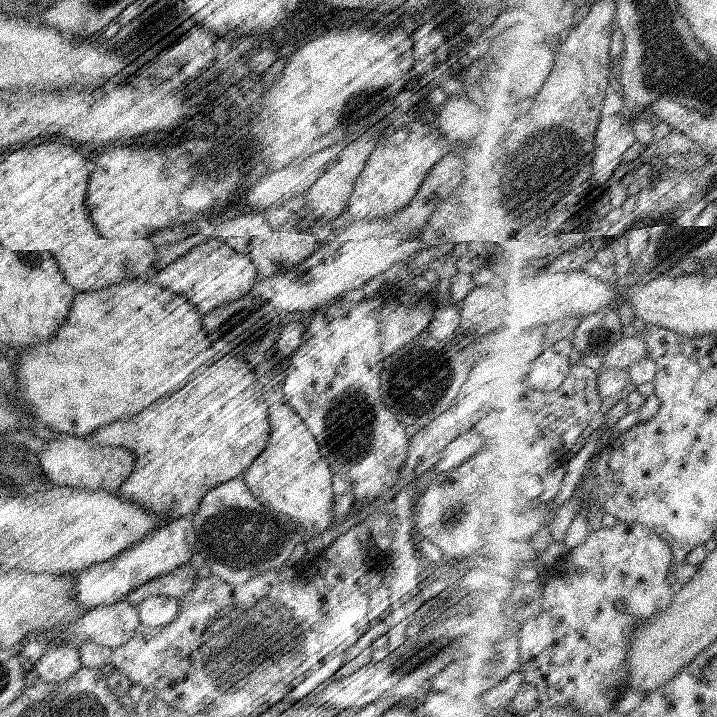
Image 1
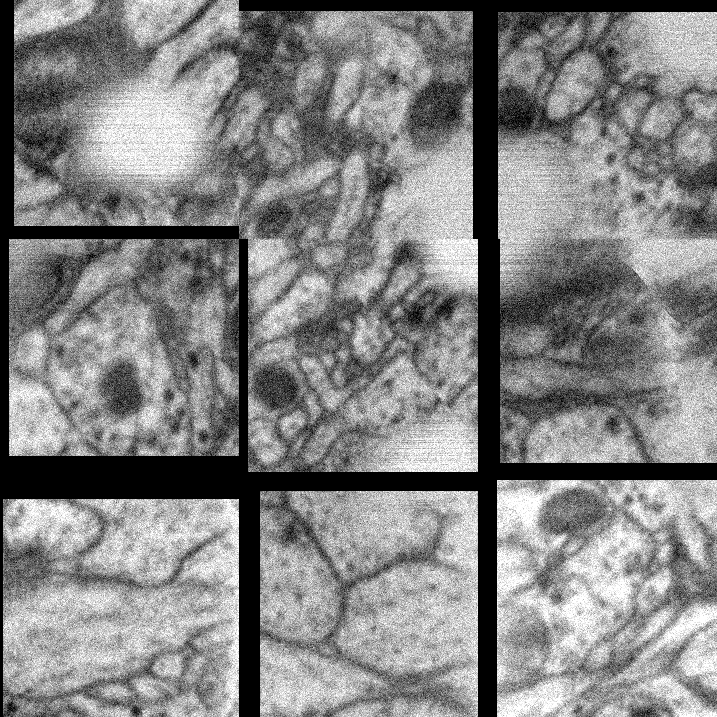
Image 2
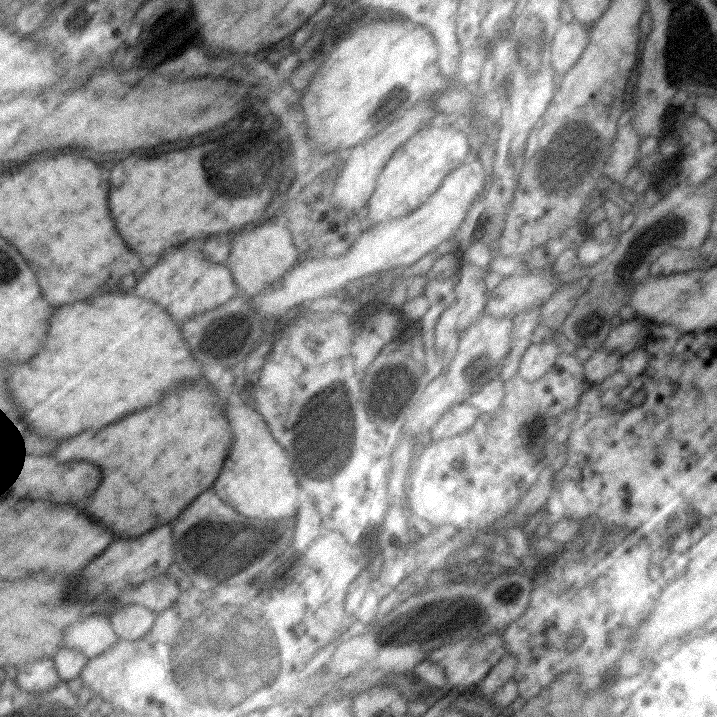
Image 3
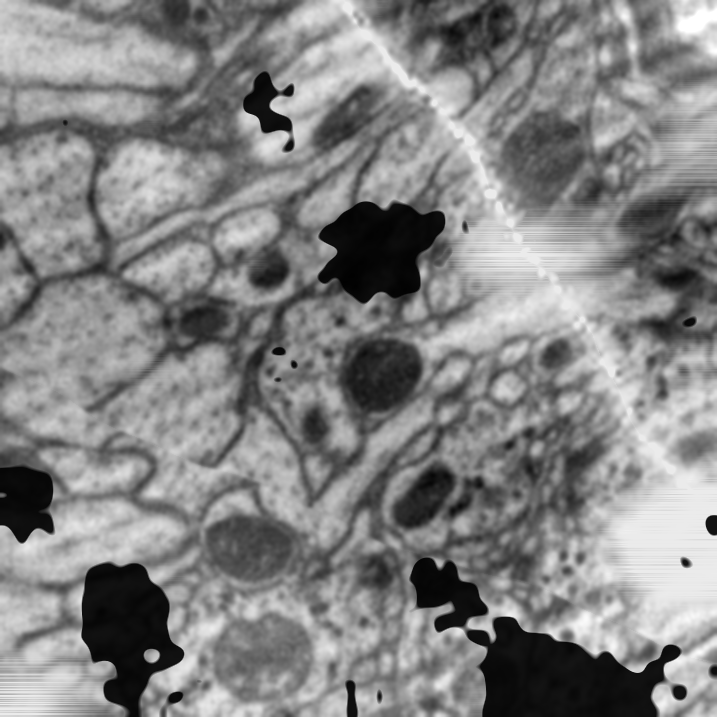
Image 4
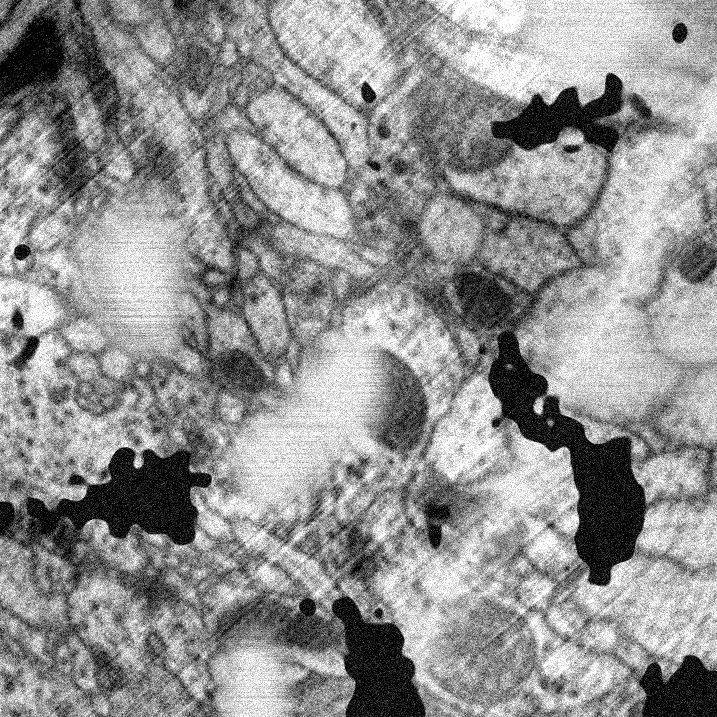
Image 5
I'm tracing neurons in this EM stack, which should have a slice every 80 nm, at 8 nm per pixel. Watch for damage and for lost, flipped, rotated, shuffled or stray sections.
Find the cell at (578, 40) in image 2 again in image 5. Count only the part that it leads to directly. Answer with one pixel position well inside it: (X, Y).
(191, 314)

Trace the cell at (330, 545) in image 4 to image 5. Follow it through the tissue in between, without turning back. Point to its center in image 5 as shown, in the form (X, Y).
(466, 443)

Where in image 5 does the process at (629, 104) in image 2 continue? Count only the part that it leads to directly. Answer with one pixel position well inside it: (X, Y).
(115, 364)

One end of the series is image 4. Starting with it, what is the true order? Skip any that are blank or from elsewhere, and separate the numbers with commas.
4, 1, 3, 5, 2

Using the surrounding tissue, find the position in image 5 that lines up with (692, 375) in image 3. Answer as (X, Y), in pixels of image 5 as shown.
(37, 381)

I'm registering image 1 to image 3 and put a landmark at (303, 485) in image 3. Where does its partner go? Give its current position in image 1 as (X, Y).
(329, 475)

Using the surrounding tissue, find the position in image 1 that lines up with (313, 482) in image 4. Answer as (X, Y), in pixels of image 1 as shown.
(347, 489)

